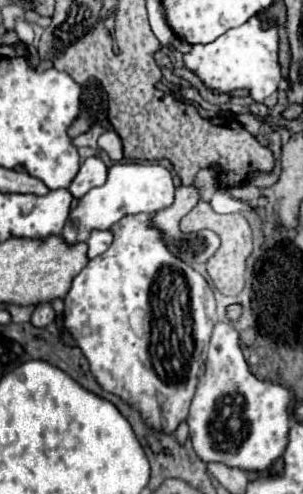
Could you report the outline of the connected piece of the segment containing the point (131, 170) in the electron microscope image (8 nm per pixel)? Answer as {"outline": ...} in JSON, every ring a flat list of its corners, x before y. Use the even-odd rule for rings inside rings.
{"outline":[[116,163,108,169,108,179,102,187,90,189,80,203,72,209,68,223,62,231,62,237,68,245,84,243,90,237,92,229,106,231,116,221,120,221,126,215,136,213,158,213,162,209,168,209,174,203,174,181,172,173,156,163]]}

